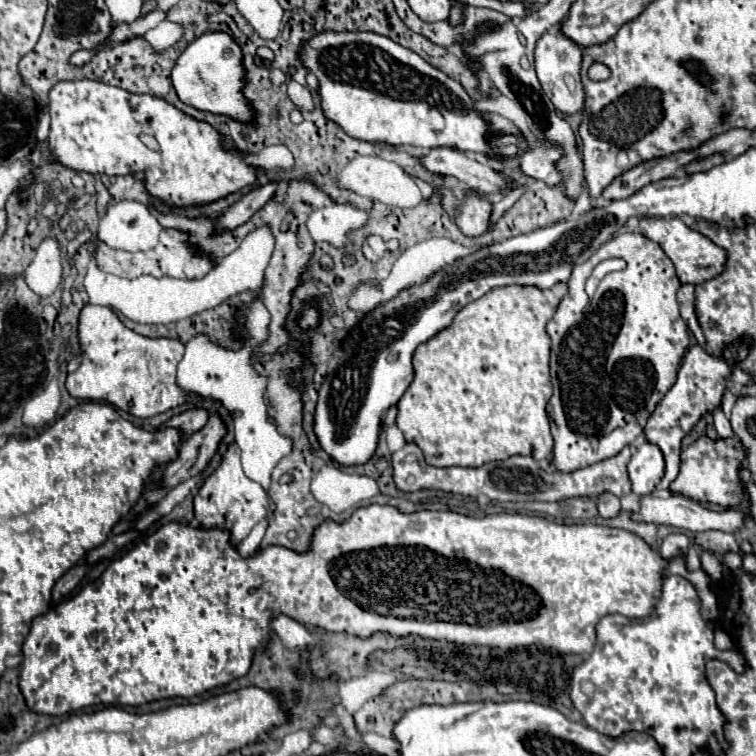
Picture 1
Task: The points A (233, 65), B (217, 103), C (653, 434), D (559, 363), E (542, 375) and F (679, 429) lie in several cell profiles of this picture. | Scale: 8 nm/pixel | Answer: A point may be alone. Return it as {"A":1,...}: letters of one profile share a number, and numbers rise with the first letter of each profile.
{"A":1,"B":1,"C":2,"D":3,"E":4,"F":2}

